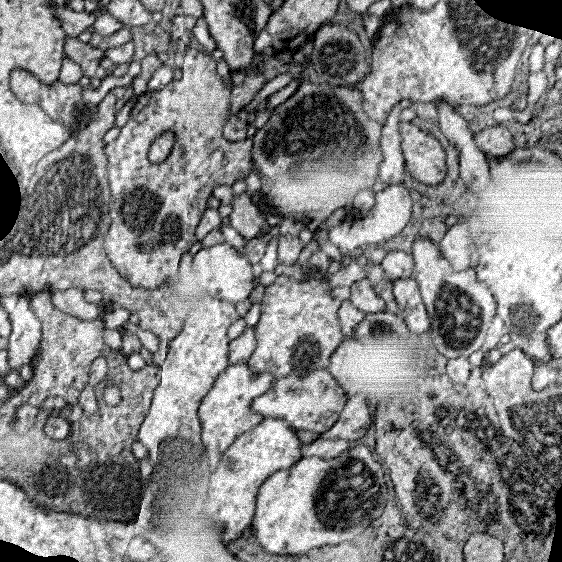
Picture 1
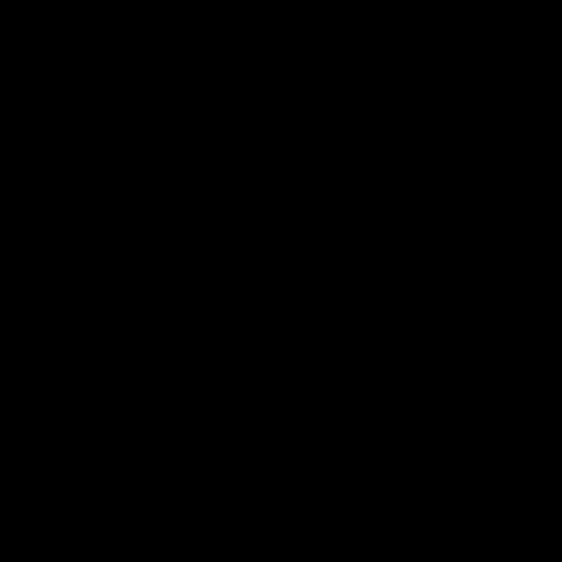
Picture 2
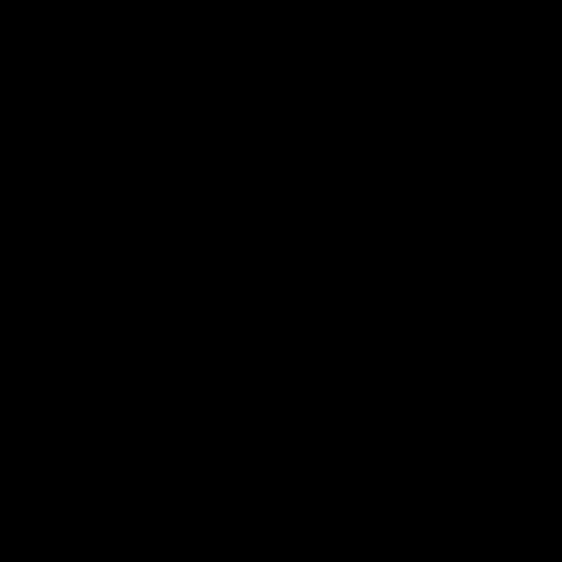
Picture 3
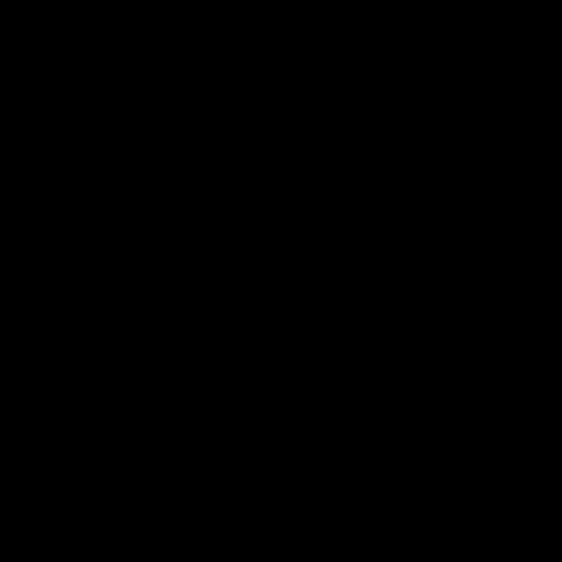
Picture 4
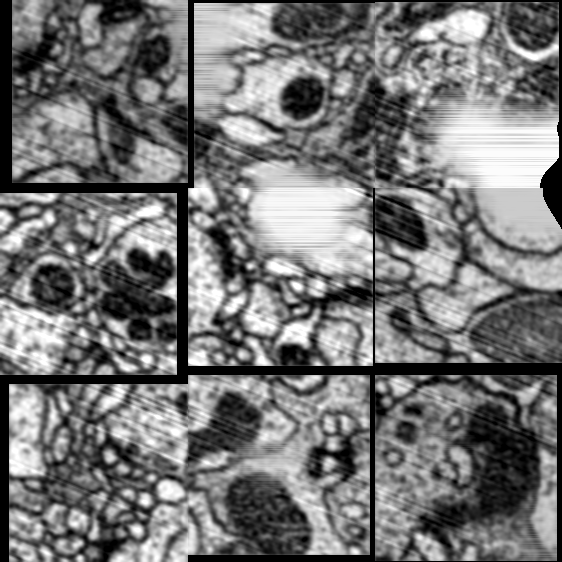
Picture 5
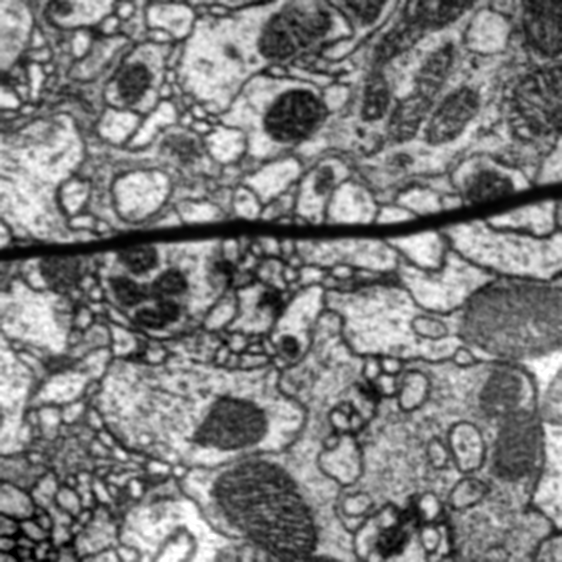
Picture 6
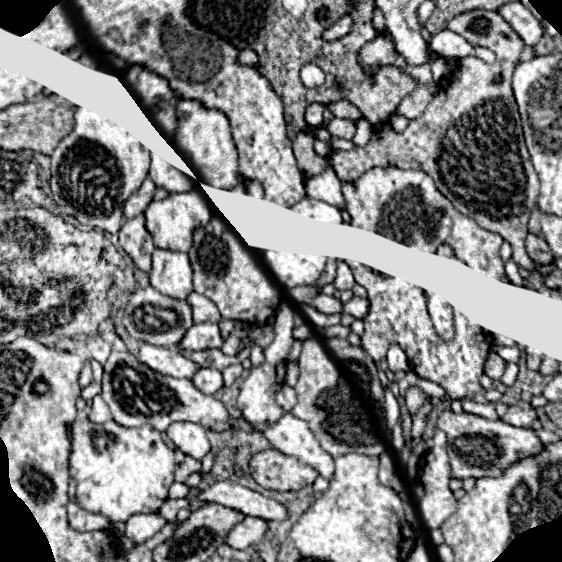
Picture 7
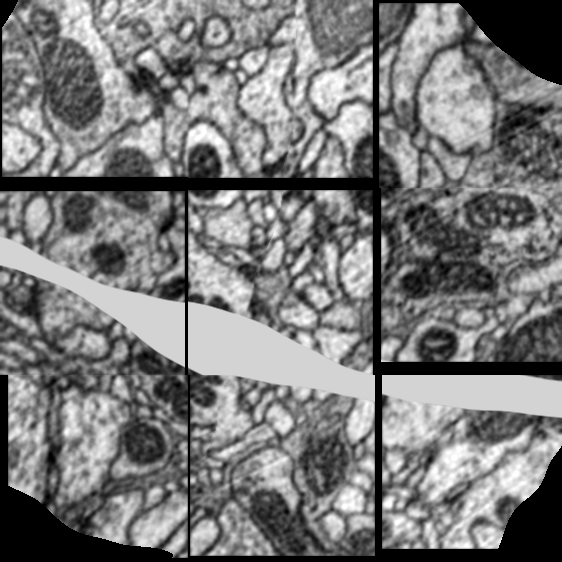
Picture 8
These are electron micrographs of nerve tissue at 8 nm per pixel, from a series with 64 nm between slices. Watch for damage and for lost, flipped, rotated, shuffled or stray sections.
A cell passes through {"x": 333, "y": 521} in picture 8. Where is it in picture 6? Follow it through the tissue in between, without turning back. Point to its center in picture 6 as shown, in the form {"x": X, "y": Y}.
{"x": 117, "y": 125}

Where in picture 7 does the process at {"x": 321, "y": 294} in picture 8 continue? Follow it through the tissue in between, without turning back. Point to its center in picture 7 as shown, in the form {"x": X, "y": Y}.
{"x": 204, "y": 309}

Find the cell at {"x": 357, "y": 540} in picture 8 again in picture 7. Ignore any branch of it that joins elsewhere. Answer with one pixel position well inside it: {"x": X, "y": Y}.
{"x": 195, "y": 539}

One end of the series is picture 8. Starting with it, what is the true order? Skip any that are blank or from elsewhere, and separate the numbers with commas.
8, 5, 6, 1, 7

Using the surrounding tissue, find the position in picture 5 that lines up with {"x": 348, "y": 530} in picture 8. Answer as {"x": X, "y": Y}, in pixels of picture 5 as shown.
{"x": 160, "y": 71}

